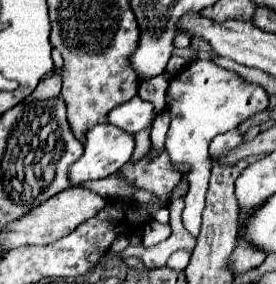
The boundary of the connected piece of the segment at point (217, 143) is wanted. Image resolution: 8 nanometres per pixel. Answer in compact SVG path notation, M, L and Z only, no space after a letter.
M237 130L219 134L219 136L215 136L215 138L211 140L211 144L209 144L209 156L215 158L215 160L221 160L221 158L225 158L231 150L235 150L241 142L243 142L243 136L237 134Z

